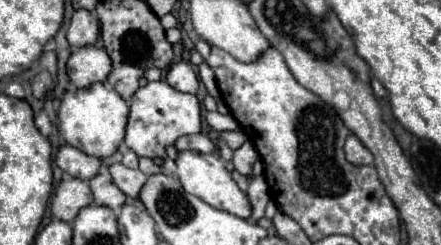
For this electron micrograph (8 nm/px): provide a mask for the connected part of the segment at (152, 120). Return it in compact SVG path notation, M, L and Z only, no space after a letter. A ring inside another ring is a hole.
M148 82L138 88L130 102L130 118L126 126L124 144L134 150L138 156L146 156L152 160L166 160L166 148L174 146L174 142L188 134L198 134L202 128L200 102L194 94L182 94L168 86L166 82Z

